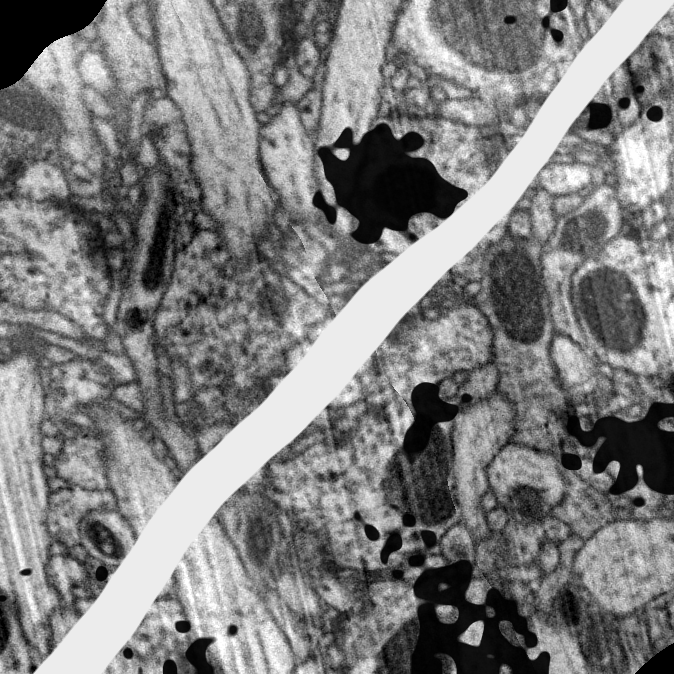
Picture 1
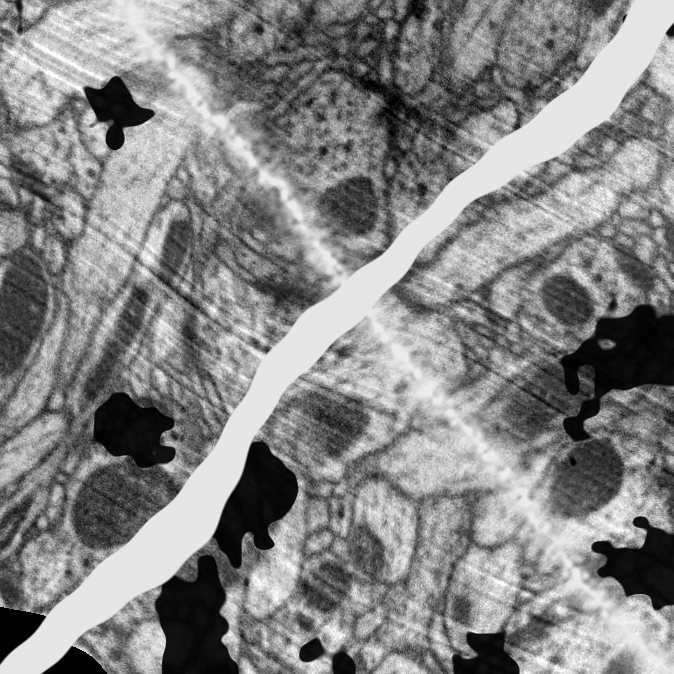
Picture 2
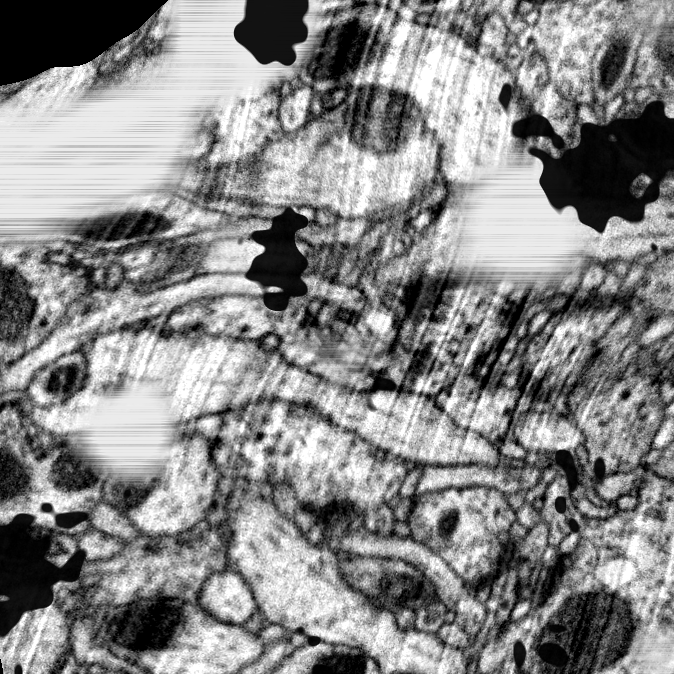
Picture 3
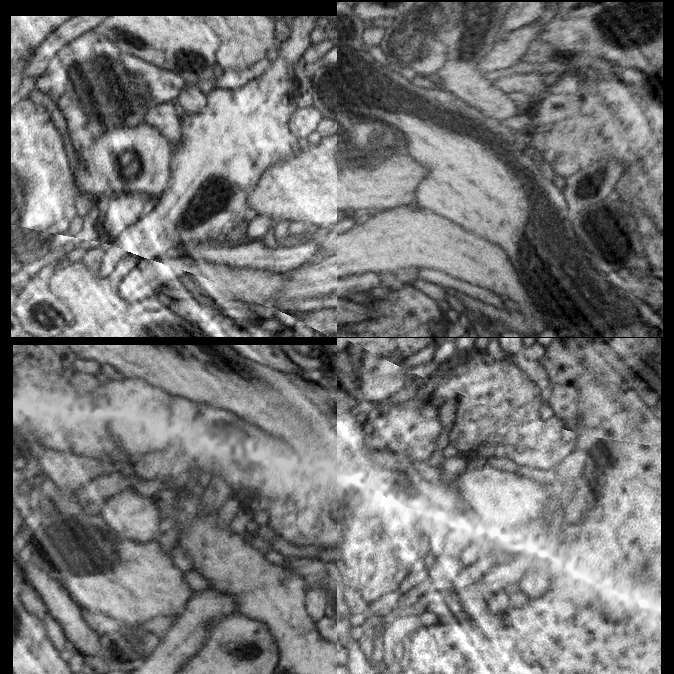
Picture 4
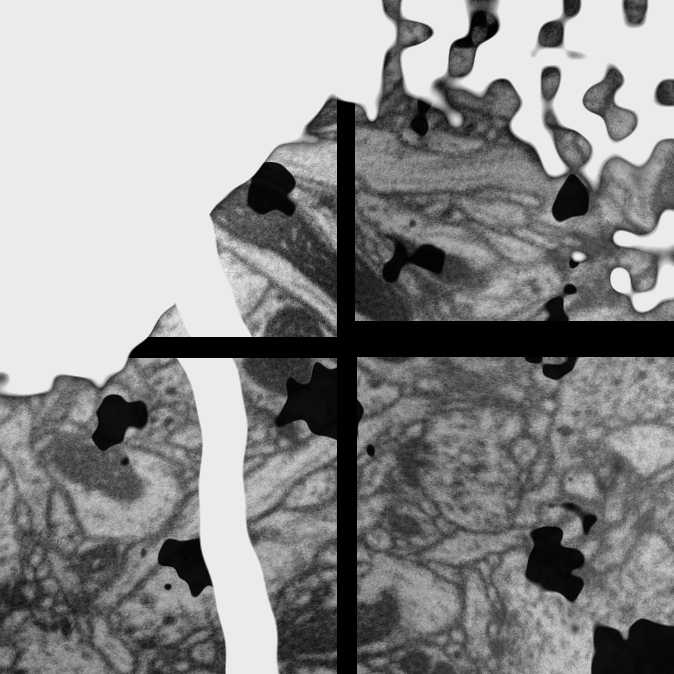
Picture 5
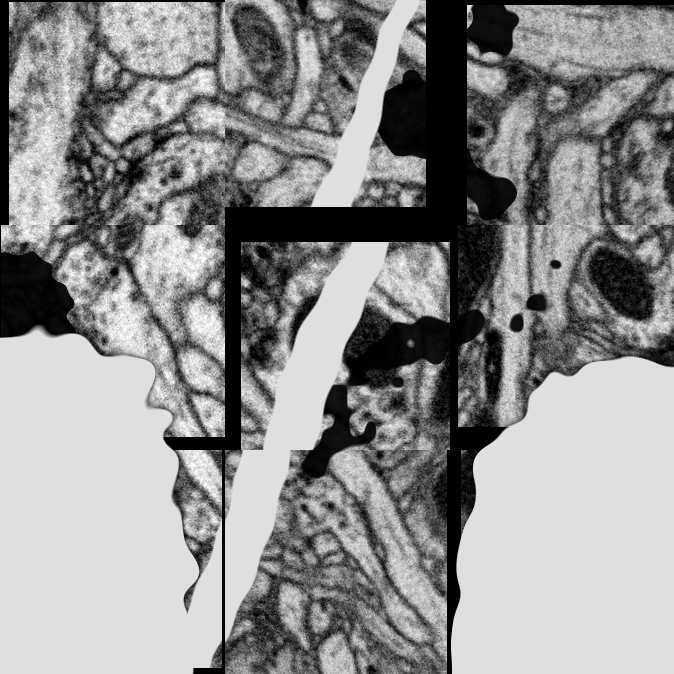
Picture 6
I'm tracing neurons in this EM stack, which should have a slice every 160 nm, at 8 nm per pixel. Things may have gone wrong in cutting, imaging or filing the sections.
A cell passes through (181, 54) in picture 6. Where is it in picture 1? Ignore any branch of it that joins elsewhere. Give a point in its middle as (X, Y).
(624, 565)

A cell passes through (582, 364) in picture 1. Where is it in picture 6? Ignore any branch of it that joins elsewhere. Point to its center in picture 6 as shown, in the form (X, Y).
(255, 163)

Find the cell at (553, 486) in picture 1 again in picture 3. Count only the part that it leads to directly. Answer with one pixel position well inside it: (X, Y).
(164, 492)

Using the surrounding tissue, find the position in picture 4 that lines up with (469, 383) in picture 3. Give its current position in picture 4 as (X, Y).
(405, 396)

